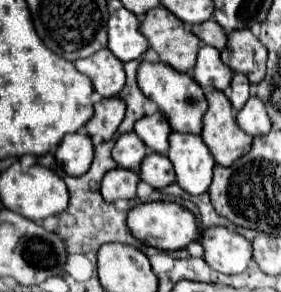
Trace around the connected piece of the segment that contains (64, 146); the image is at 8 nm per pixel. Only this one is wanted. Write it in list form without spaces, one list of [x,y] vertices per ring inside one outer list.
[[[75,132],[75,134],[65,136],[65,140],[61,140],[61,144],[55,152],[55,160],[69,176],[85,174],[91,160],[93,160],[91,138],[83,132]]]

